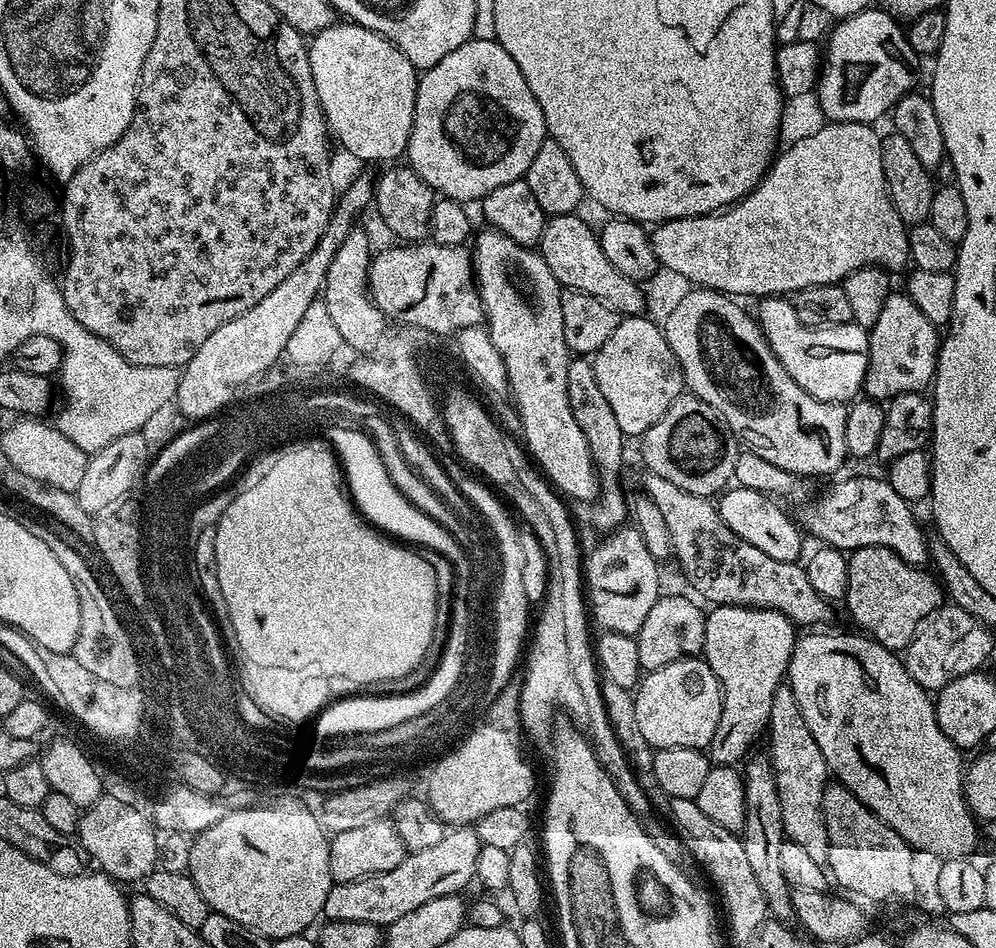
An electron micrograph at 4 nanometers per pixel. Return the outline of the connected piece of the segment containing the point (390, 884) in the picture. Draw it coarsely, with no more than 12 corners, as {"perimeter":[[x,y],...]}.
{"perimeter":[[475,827],[394,870],[333,883],[328,920],[398,922],[476,880]]}

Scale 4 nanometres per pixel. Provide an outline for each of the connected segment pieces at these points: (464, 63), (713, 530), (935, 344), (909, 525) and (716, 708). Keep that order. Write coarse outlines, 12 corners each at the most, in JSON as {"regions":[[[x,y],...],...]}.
{"regions":[[[495,40],[416,82],[406,164],[483,201],[523,180],[547,136]],[[645,475],[674,560],[709,600],[824,626],[804,564],[738,538],[709,497]],[[889,291],[868,333],[863,395],[924,392],[937,325]],[[887,479],[832,484],[798,515],[841,550],[930,560],[913,505]],[[700,658],[644,672],[638,727],[654,749],[707,749],[720,679]]]}

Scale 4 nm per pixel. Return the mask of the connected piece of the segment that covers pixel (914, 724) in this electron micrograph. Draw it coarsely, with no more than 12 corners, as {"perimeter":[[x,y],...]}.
{"perimeter":[[867,634],[787,687],[829,773],[913,850],[964,858],[966,760]]}

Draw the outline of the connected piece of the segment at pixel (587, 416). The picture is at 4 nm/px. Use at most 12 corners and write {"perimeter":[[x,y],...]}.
{"perimeter":[[588,358],[569,359],[574,422],[602,473],[592,524],[607,534],[630,516],[616,485],[626,437]]}

